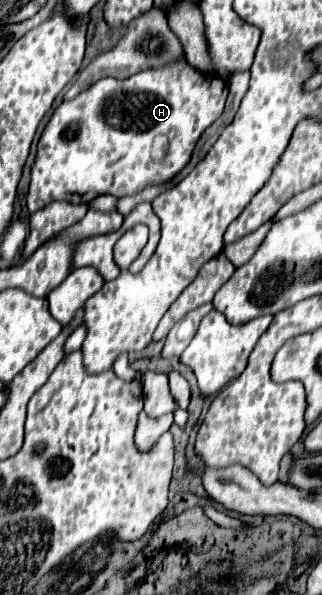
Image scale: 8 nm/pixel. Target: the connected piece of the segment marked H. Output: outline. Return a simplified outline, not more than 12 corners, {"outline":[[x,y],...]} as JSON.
{"outline":[[186,59],[64,101],[30,213],[172,179],[228,85]]}

